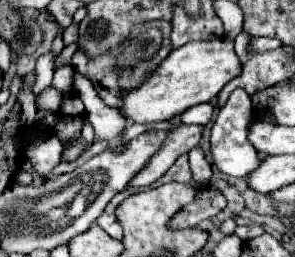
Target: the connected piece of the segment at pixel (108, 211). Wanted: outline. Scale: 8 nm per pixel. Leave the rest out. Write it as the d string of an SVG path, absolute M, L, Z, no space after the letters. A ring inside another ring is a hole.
M117 194L117 196L109 202L109 206L105 208L105 212L99 216L99 220L97 220L97 224L99 224L111 238L117 238L117 240L123 238L123 230L121 230L117 218L115 218L115 208L119 206L121 200L123 200L123 198L119 198L119 194Z

